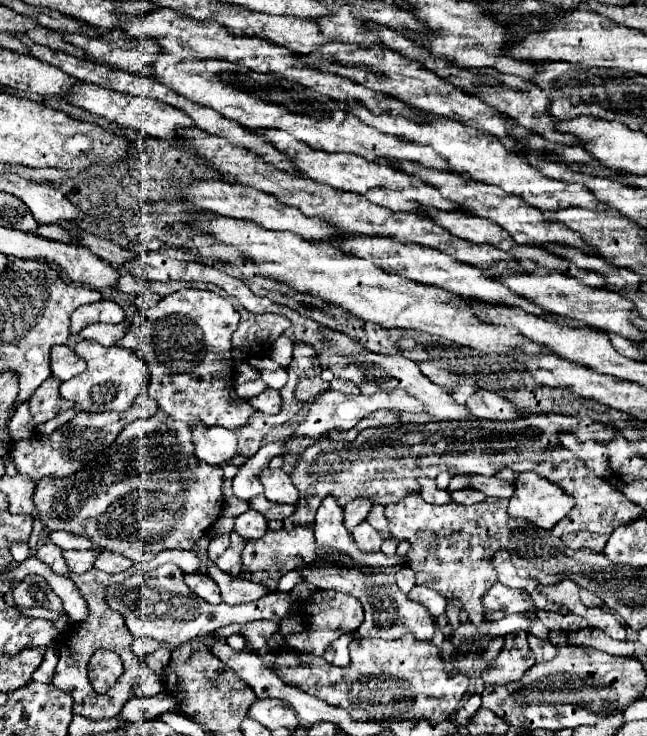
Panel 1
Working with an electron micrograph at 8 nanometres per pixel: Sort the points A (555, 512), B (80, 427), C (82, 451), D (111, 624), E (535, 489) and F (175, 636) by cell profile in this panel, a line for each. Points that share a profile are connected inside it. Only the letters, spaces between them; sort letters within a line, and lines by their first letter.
A E
B C
D
F

